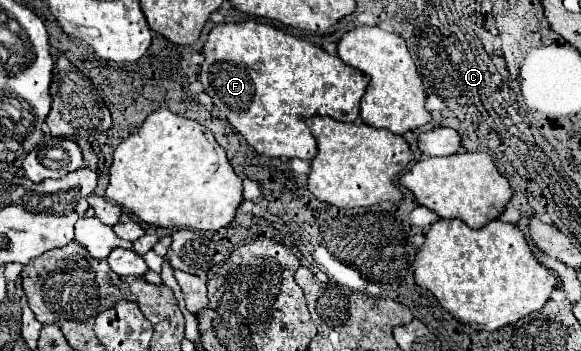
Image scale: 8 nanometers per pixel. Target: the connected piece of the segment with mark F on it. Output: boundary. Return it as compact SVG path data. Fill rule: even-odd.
M245 20L235 24L219 24L211 28L203 46L203 64L199 80L211 102L221 110L227 122L263 156L271 158L301 158L311 160L317 144L307 128L309 116L331 116L339 122L355 122L359 116L359 100L369 84L369 76L357 68L347 66L339 56L327 54L323 48L285 34L271 24Z

